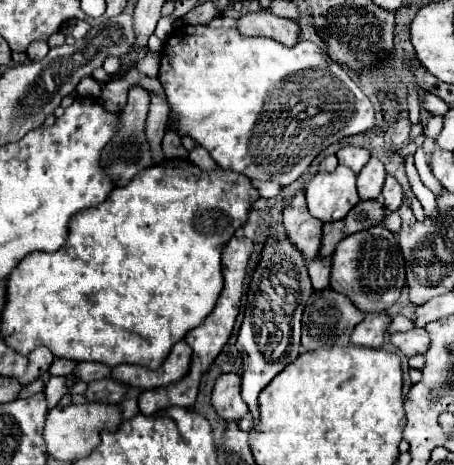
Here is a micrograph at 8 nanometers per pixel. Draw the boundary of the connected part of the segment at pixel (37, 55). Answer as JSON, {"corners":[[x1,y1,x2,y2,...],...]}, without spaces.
{"corners":[[32,42,30,46,28,46,28,50,26,50,26,54,28,54,28,58,32,60,32,62,36,62,36,60,42,60,46,54,48,54,48,44,46,42]]}

